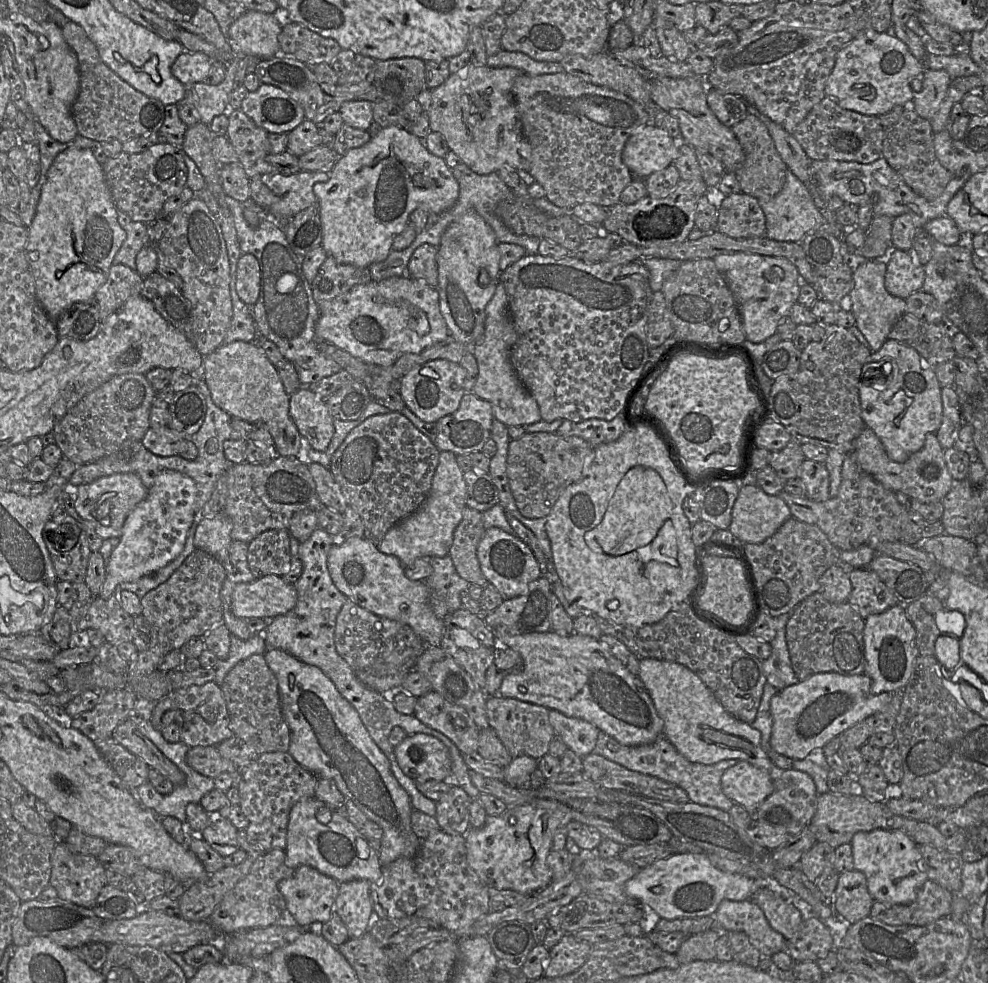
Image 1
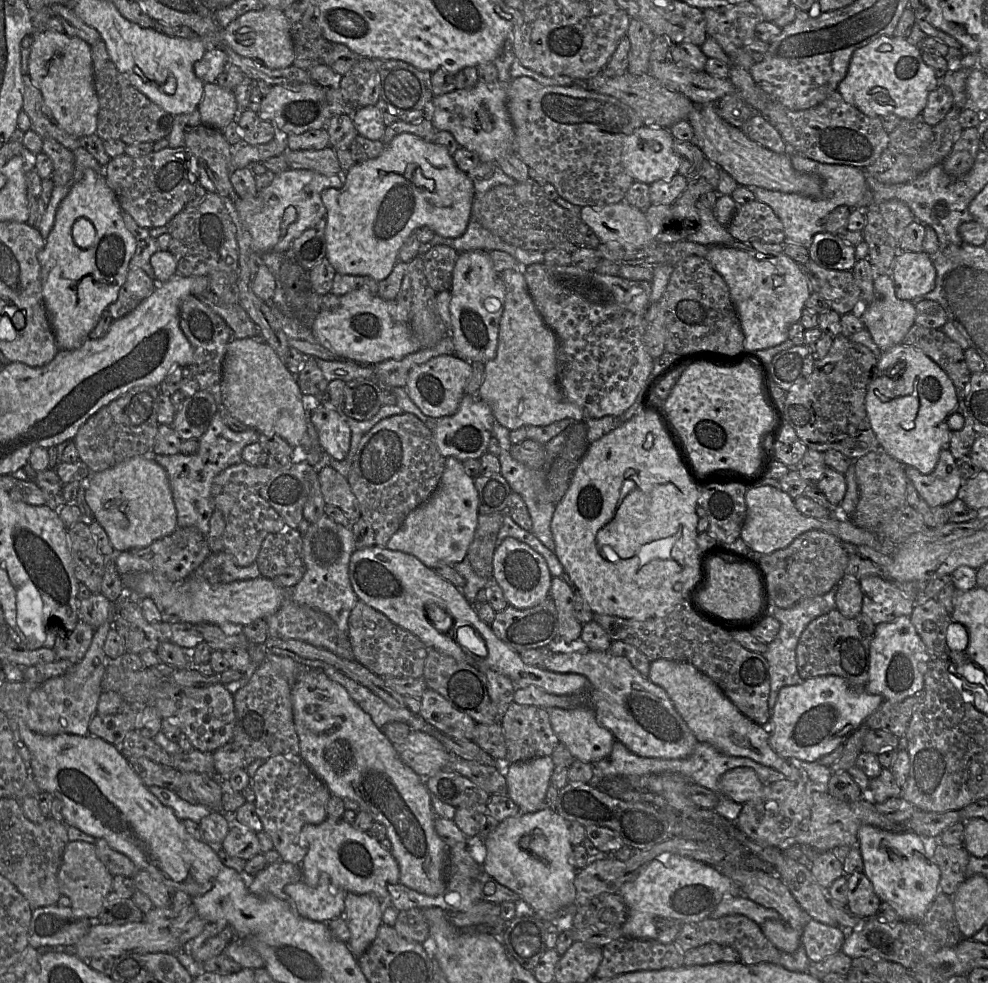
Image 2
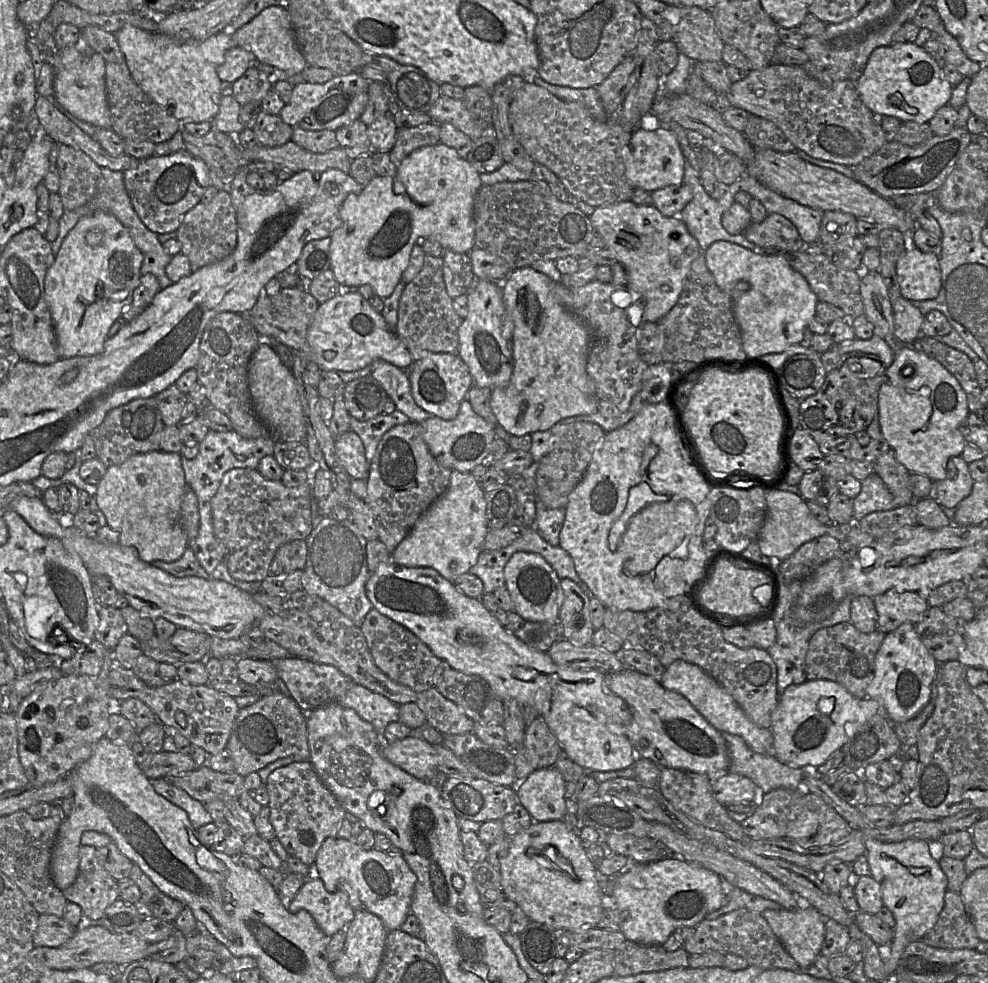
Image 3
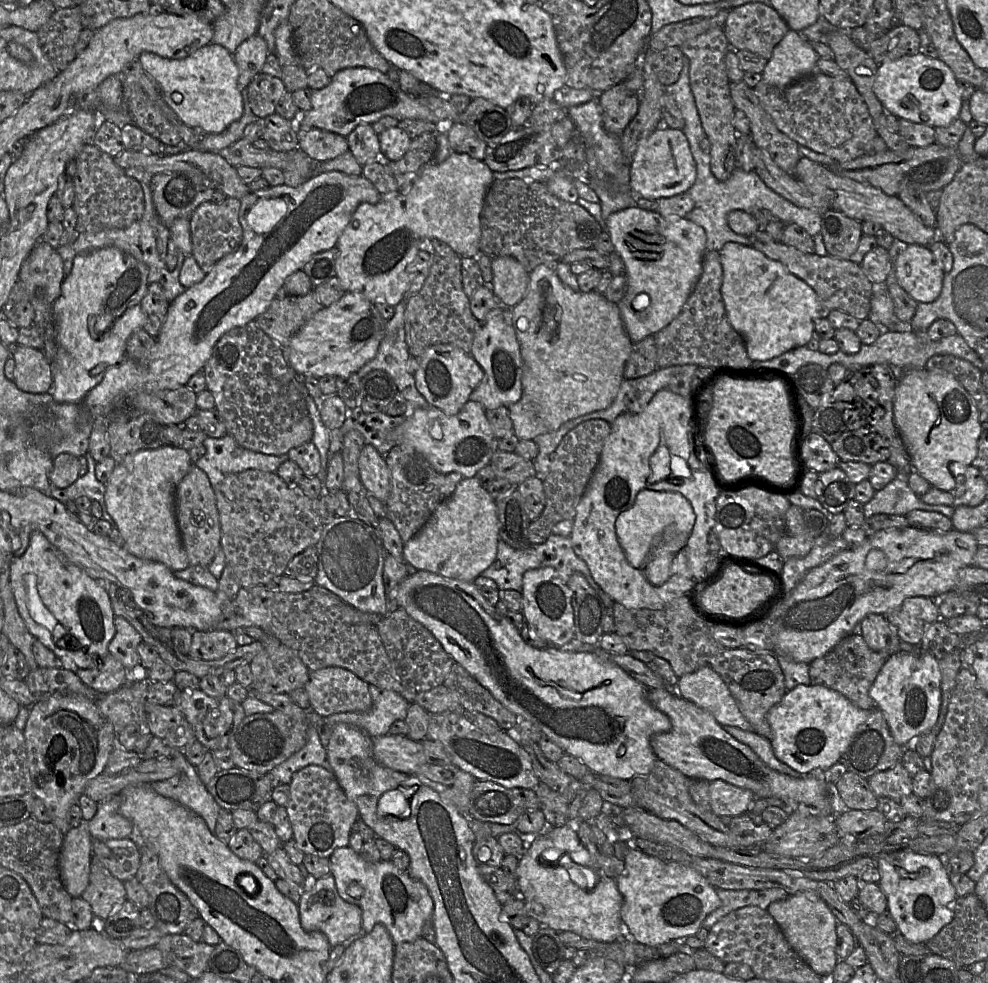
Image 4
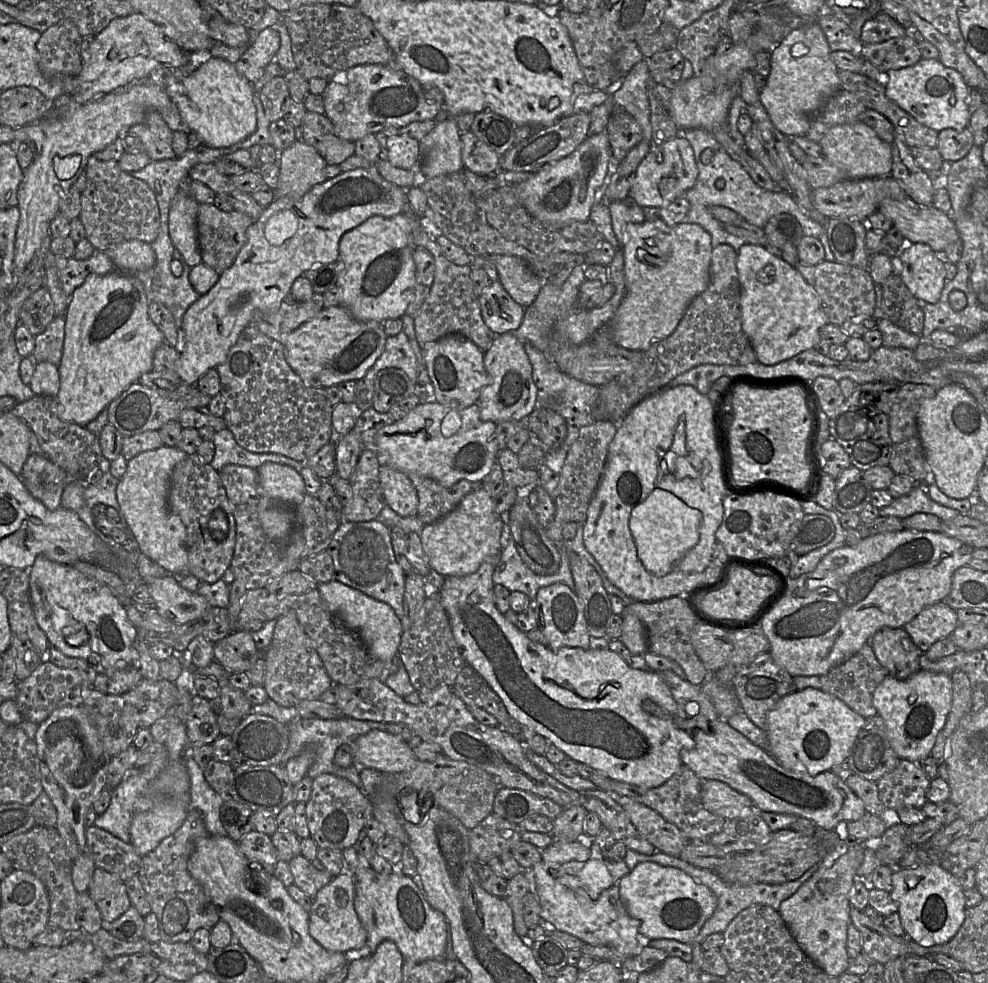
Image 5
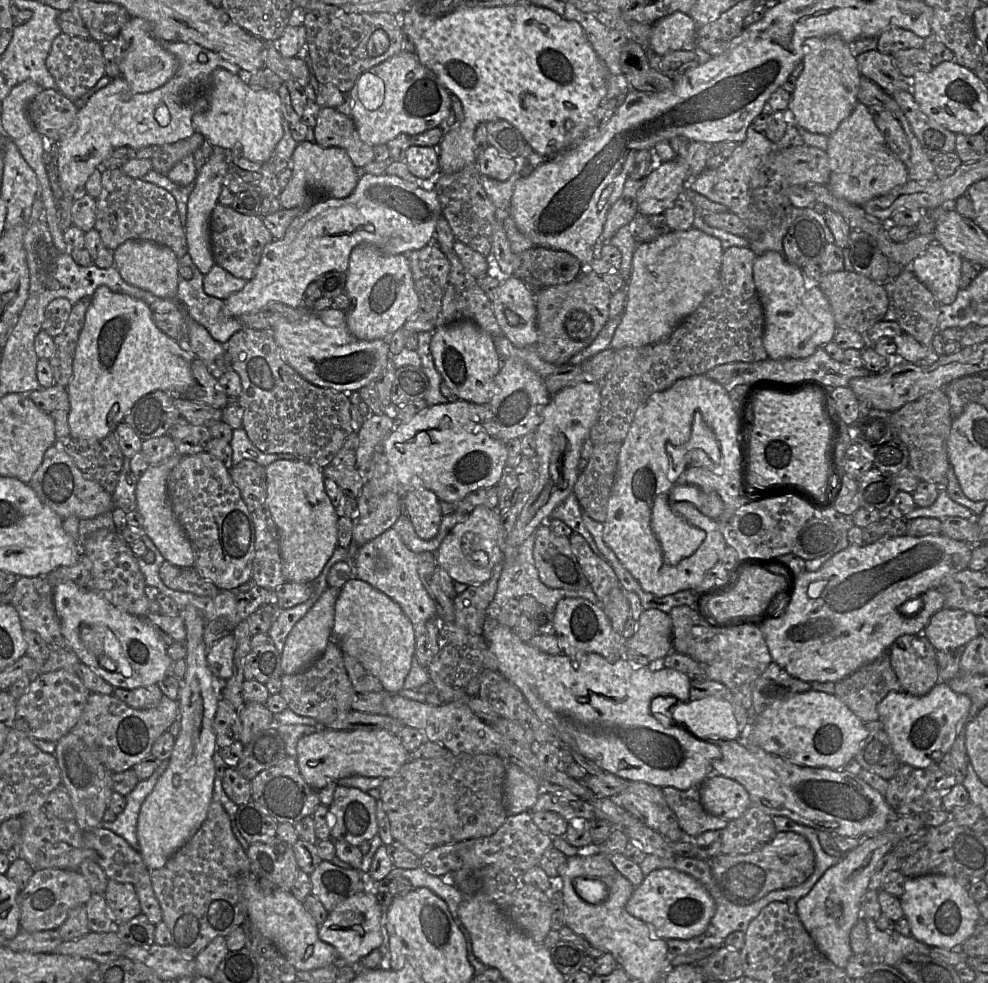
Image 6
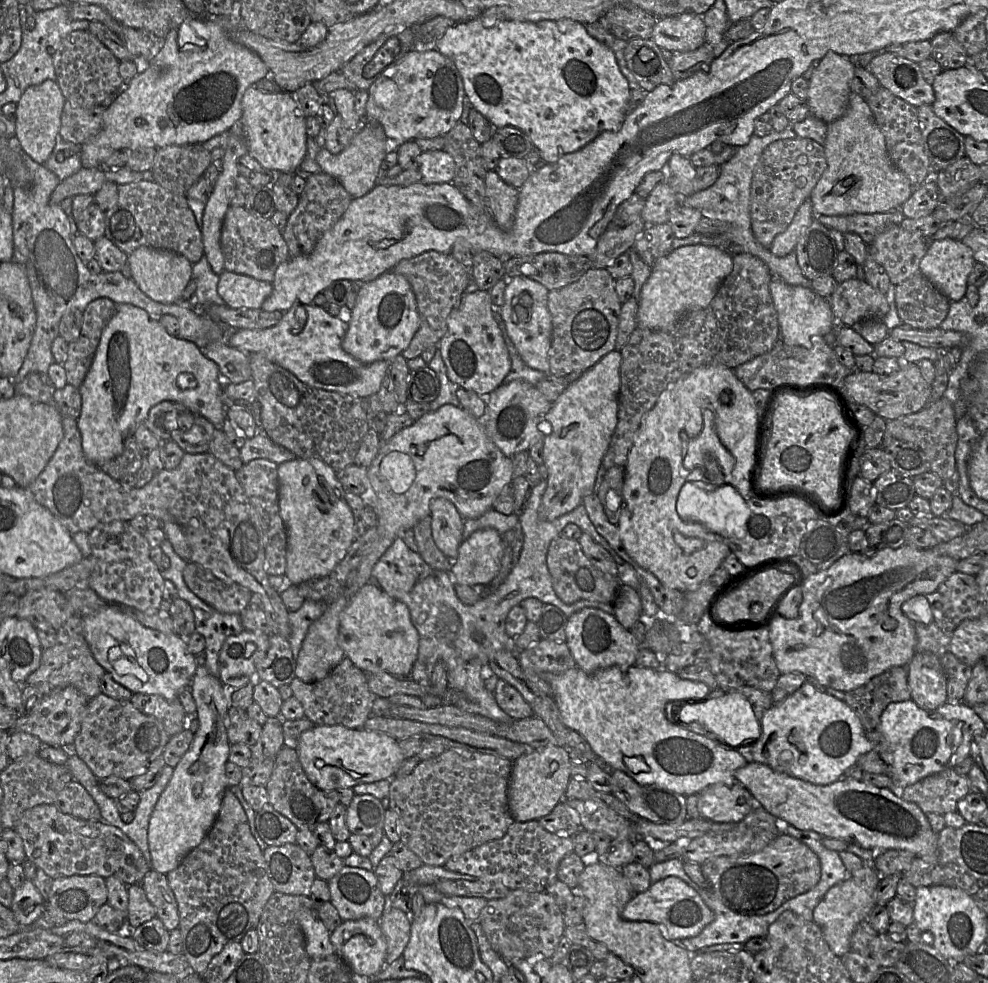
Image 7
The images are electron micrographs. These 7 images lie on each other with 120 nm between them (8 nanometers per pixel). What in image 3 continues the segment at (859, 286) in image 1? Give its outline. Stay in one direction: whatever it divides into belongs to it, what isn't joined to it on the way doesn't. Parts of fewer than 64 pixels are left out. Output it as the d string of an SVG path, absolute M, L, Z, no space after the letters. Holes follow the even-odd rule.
M903 297L893 299L892 309L895 337L904 345L912 345L921 336L924 315Z

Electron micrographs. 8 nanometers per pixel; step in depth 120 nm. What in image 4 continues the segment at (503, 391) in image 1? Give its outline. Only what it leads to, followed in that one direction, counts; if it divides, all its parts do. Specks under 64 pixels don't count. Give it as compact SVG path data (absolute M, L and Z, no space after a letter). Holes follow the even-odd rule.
M539 265L529 272L529 286L527 294L517 305L509 309L509 314L512 327L520 343L521 355L523 359L522 396L519 401L508 407L509 415L513 422L514 435L517 436L519 440L533 440L537 435L557 430L564 422L568 420L595 411L603 410L612 403L616 397L620 384L624 379L624 367L629 358L633 345L625 331L618 305L609 302L603 295L598 294L596 291L585 293L572 290L560 281L556 274L554 265Z

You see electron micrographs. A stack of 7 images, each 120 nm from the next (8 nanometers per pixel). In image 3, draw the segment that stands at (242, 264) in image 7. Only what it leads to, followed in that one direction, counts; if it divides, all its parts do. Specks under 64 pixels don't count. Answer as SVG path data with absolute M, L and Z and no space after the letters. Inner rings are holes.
M220 190L210 202L199 203L185 214L176 238L181 243L181 253L188 257L195 272L229 256L237 245L237 231L237 216L231 196Z

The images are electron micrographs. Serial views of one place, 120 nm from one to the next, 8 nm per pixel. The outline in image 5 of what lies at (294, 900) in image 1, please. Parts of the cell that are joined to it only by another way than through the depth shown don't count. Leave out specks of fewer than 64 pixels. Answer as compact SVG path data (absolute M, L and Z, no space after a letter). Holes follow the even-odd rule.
M349 873L336 875L312 898L309 910L309 933L327 950L346 953L362 948L367 941L367 930L361 923L354 907L355 880Z

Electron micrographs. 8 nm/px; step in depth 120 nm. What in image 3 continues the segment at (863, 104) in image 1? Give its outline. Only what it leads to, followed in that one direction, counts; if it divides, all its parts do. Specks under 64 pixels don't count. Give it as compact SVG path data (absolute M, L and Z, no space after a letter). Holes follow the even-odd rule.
M915 43L876 48L855 84L861 100L876 117L892 116L917 123L929 123L939 108L949 104L953 90L936 60Z

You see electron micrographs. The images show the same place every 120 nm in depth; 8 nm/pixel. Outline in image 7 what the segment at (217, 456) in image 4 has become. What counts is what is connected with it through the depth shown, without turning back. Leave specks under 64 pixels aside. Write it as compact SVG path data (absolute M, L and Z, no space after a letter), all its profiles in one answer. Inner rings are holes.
M261 431L245 440L244 445L239 450L239 455L243 464L255 459L266 459L279 465L295 458L293 453L274 444Z

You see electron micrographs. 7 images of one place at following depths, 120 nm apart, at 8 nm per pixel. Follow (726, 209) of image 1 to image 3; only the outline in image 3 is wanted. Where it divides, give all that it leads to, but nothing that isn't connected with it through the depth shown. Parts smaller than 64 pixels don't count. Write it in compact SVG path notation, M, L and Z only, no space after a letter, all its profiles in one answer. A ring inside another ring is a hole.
M777 213L768 214L760 223L752 222L743 235L764 250L790 252L806 248L795 225Z

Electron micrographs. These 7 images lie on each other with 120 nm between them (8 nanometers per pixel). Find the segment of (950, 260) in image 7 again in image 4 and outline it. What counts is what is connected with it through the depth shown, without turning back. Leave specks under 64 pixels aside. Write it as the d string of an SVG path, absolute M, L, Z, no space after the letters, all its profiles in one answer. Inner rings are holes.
M904 246L896 258L898 282L918 303L931 303L938 299L945 274L928 246Z

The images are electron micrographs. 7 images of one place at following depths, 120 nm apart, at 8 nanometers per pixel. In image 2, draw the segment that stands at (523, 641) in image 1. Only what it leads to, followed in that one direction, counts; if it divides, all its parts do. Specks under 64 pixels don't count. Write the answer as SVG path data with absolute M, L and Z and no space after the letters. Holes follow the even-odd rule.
M593 650L550 653L542 667L555 673L583 675L589 684L586 694L579 697L561 696L547 693L536 686L528 686L516 689L515 703L545 709L571 709L587 704L593 709L597 721L611 731L616 740L642 757L681 759L689 756L698 743L666 691L644 677L624 657L609 651Z

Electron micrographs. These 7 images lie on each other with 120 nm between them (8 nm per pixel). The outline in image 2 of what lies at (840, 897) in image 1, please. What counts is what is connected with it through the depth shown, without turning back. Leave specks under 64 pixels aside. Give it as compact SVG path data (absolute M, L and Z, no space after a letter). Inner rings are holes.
M862 872L847 876L847 899L846 907L861 918L875 917L881 903L871 881Z

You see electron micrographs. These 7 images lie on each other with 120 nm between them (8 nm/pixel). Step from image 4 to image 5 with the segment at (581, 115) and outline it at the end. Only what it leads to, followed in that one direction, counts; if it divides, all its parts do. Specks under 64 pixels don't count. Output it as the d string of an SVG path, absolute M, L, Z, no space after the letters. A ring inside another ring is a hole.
M630 196L608 203L614 233L621 244L625 243L625 229L630 223L643 223L660 218L660 208L640 207Z

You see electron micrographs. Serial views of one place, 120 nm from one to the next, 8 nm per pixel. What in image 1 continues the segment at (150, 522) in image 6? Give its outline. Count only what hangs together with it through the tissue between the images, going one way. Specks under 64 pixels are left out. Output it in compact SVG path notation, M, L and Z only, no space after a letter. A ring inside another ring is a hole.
M116 473L89 484L80 485L71 492L73 495L69 496L67 493L66 498L70 499L77 514L93 525L98 536L102 540L117 540L126 518L146 498L148 489L137 474Z

